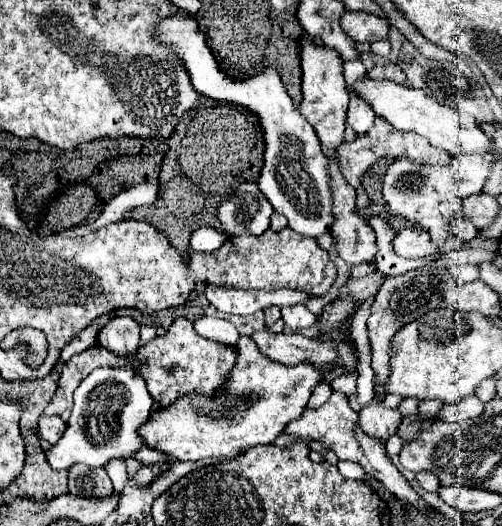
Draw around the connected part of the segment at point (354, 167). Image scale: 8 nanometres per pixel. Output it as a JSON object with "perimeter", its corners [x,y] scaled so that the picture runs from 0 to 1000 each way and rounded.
{"perimeter":[[[749,226],[745,241],[735,249],[729,249],[729,257],[717,257],[709,260],[701,272],[677,272],[669,279],[669,306],[677,314],[677,325],[685,329],[685,340],[705,356],[705,359],[717,359],[717,375],[725,394],[737,390],[733,382],[733,371],[721,356],[721,333],[729,329],[729,321],[749,310],[753,302],[765,302],[765,298],[817,298],[817,302],[829,302],[833,310],[845,310],[845,314],[865,314],[865,310],[896,310],[896,291],[892,287],[880,287],[880,283],[869,283],[861,279],[845,260],[829,257],[829,253],[813,253],[813,249],[793,249],[785,241],[777,241],[777,234],[769,234],[765,226]]]}

